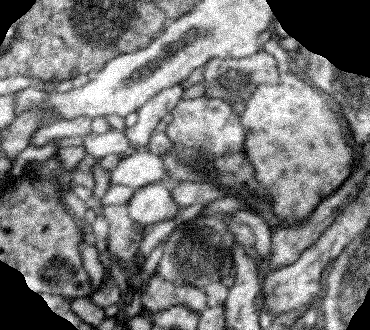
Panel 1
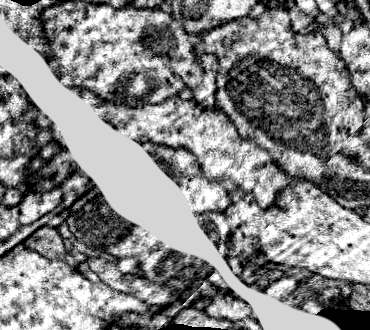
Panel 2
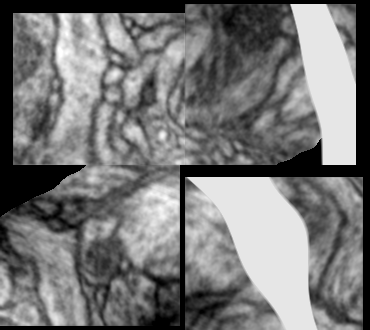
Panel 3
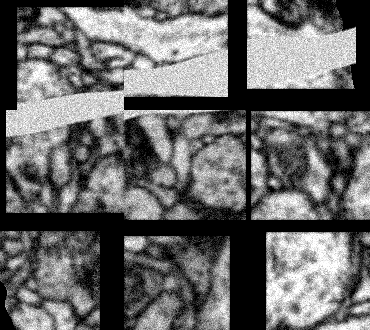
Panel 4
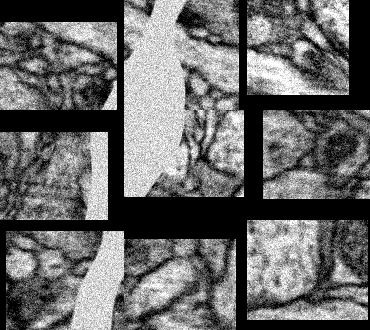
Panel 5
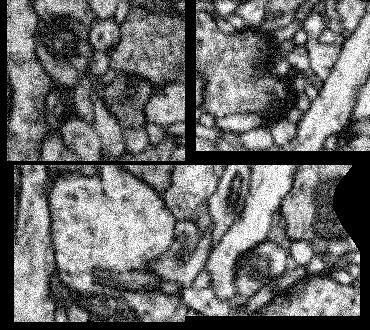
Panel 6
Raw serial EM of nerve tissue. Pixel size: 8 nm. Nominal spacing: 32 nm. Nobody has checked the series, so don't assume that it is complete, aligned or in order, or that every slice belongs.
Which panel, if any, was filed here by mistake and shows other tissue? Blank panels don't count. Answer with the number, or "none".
2

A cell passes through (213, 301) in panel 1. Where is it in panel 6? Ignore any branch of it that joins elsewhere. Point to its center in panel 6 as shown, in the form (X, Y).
(101, 63)

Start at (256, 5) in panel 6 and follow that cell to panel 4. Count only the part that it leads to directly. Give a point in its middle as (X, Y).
(61, 174)

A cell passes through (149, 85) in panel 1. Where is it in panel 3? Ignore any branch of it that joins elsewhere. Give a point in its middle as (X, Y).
(42, 247)

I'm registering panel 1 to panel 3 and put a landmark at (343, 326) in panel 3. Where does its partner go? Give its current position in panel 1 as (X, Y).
(251, 313)

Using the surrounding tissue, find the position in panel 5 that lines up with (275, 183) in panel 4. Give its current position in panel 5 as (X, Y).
(307, 160)

